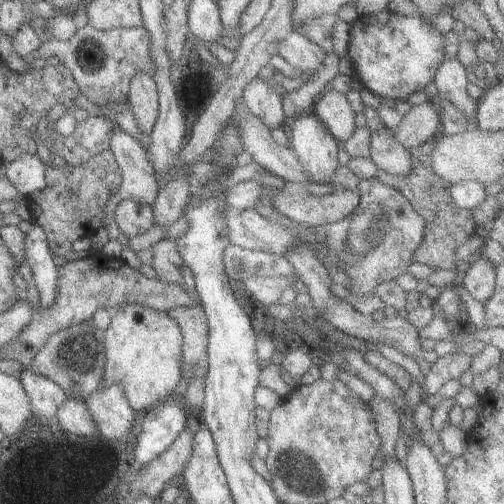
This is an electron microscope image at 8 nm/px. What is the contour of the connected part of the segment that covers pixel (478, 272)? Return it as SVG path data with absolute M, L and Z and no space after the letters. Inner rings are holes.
M476 260L459 278L459 288L465 296L473 297L480 303L488 301L495 292L495 266L488 260Z

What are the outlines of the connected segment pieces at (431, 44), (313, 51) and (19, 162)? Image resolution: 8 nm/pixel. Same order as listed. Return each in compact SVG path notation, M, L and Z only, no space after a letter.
M386 8L360 15L351 24L347 54L363 88L383 99L406 100L410 94L423 91L433 81L438 68L446 60L444 44L444 35L422 17L417 14L402 16Z
M292 30L279 44L278 55L299 73L314 71L323 64L324 50L305 38L300 32Z
M23 153L14 161L2 162L6 179L20 196L28 196L32 192L45 188L45 166L41 157L35 153Z

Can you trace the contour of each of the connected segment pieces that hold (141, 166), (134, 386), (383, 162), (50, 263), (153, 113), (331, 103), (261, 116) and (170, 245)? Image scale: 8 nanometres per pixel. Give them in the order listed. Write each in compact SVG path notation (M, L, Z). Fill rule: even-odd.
M117 125L112 128L108 149L112 152L121 175L121 184L117 192L108 200L104 213L105 222L103 227L108 233L108 238L111 240L116 239L120 234L118 226L115 225L114 221L117 205L125 199L133 199L135 202L140 202L141 204L152 205L157 198L158 192L161 190L161 186L159 186L155 178L155 171L147 158L147 150L142 148L138 138L130 136L130 134Z
M125 303L115 310L110 326L103 335L105 349L105 372L100 387L120 383L127 404L136 412L148 410L166 398L175 395L174 390L182 378L181 347L183 335L178 324L163 311L137 303Z
M389 128L372 131L369 158L376 167L388 175L405 176L411 172L413 151L401 146Z
M31 219L30 222L31 230L26 233L25 262L34 273L34 282L40 293L41 306L38 309L46 309L53 304L57 294L57 268L44 230L34 220Z
M139 73L132 78L127 104L138 123L140 133L150 135L159 114L157 87L152 77Z
M330 89L317 98L312 107L313 114L324 124L330 135L339 144L352 137L357 130L355 117L346 96Z
M256 76L244 88L242 100L252 114L272 130L285 125L281 98L268 82Z
M160 240L149 250L152 252L152 266L158 273L158 278L168 283L184 285L184 279L180 270L184 262L178 253L177 240Z

